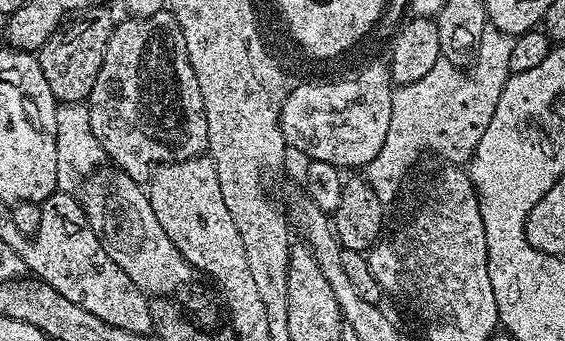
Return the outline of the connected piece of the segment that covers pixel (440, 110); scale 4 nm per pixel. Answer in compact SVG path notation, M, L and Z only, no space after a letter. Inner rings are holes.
M489 23L485 27L485 32L482 33L479 54L475 56L469 70L455 67L449 60L440 57L436 65L433 65L429 73L425 73L420 80L410 82L405 86L396 86L392 90L392 116L389 117L388 136L385 137L381 152L368 163L365 169L368 183L380 198L388 200L395 198L401 183L408 176L408 172L399 171L399 159L412 159L414 163L418 162L413 157L413 153L407 155L407 147L415 147L415 153L420 157L427 151L440 153L441 156L447 158L444 160L453 165L465 165L470 162L472 156L475 155L477 145L480 144L482 134L489 127L494 110L497 109L498 98L501 97L505 82L511 75L509 58L512 41L512 36L501 33Z

